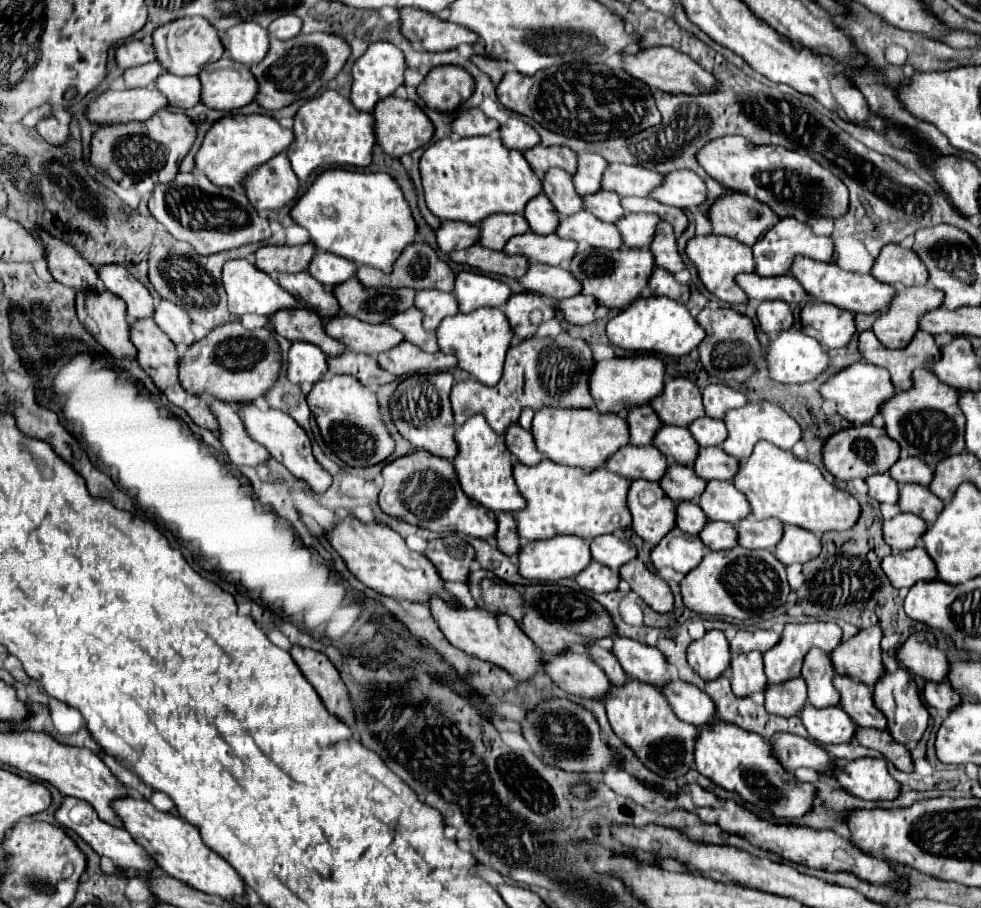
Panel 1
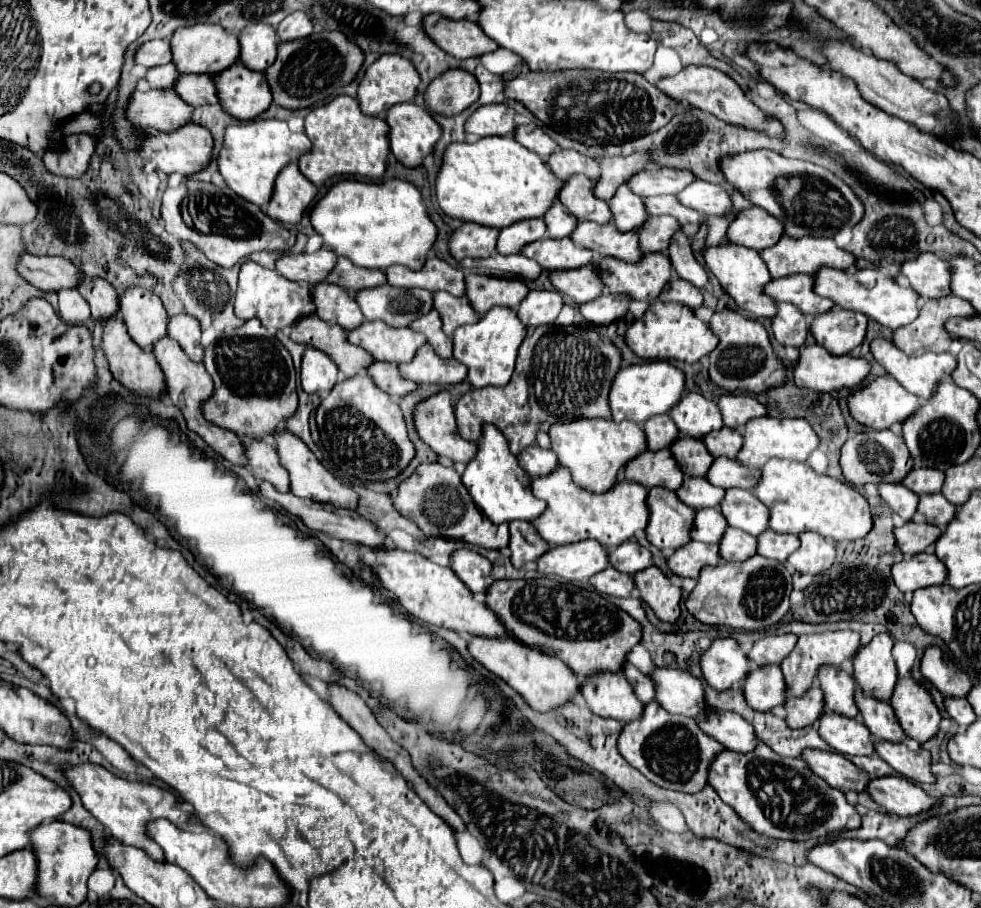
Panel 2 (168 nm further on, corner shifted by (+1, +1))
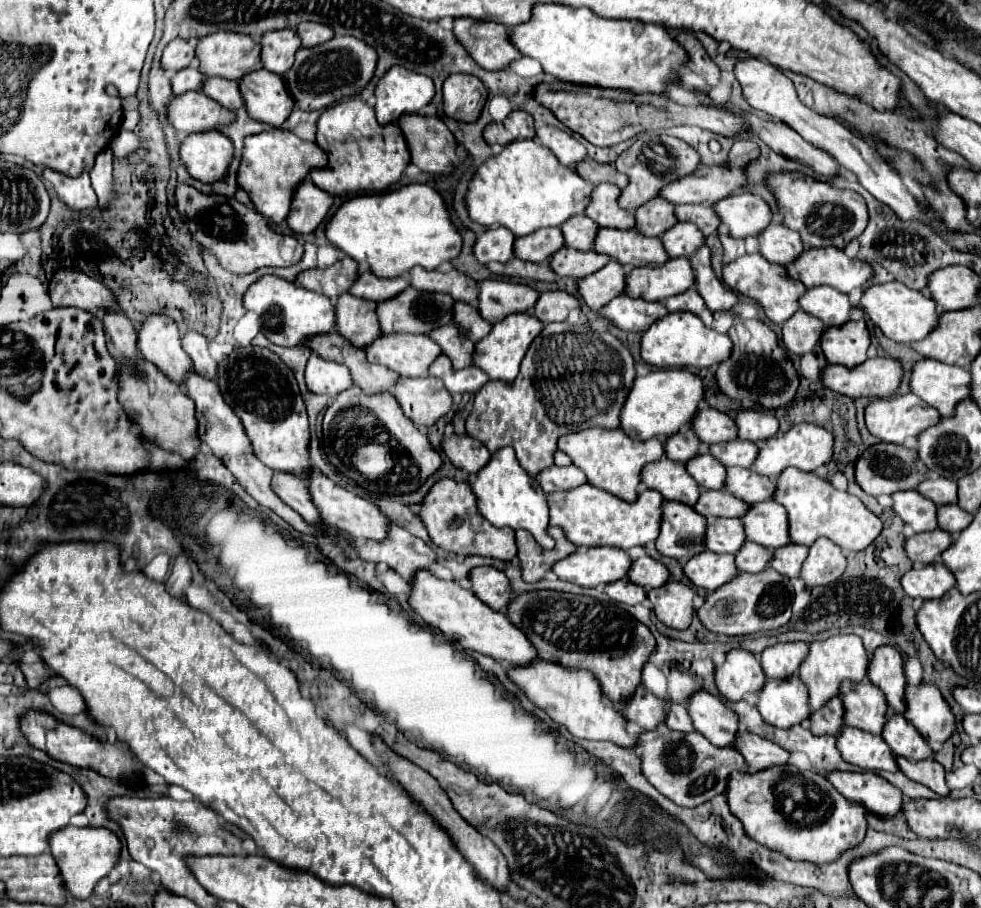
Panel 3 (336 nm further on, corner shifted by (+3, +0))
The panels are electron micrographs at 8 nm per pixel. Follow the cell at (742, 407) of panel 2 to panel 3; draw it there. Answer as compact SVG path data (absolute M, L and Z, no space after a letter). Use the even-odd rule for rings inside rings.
M740 408L734 414L734 422L738 428L740 440L760 442L778 432L778 420L772 414L758 412L758 410L742 410Z

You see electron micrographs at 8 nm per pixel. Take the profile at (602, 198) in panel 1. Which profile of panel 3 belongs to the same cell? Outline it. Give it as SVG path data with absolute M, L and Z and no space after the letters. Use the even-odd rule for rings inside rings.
M654 198L652 202L646 202L644 206L638 206L634 210L636 218L636 230L644 236L660 236L670 226L676 224L674 216L674 204L664 198Z

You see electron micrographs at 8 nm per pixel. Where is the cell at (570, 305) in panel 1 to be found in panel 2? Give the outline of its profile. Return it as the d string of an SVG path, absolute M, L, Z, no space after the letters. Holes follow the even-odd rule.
M604 293L594 301L588 301L580 307L580 313L586 321L594 325L610 325L618 319L624 319L630 311L630 295L626 293Z

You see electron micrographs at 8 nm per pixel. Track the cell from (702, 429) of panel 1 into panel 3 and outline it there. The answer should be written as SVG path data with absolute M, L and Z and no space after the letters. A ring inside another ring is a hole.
M740 440L736 442L720 442L720 444L710 444L710 454L724 466L742 466L750 468L758 450L754 442Z

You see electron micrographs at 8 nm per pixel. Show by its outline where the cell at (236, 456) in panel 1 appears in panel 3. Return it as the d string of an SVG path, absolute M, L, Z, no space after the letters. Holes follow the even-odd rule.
M274 472L272 476L272 490L278 494L278 498L282 498L282 502L294 508L306 522L322 524L320 512L312 504L308 488L304 484L306 484L304 478L296 478L296 474Z

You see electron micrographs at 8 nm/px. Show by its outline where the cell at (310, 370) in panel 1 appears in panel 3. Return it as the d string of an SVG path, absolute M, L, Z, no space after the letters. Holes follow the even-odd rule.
M312 354L306 366L306 386L314 394L324 394L334 398L338 392L352 386L352 378L346 366L328 362Z

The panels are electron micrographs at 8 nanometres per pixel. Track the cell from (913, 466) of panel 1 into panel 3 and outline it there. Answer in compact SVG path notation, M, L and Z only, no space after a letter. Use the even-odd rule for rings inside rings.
M926 478L920 486L916 486L916 492L936 502L936 506L956 502L956 482L948 478Z

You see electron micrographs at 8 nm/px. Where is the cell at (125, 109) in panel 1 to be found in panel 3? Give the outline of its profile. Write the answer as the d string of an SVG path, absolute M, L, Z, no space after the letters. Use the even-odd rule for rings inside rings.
M186 92L168 102L168 122L182 136L216 130L218 126L228 124L232 118L234 114L230 110L222 108L202 92Z

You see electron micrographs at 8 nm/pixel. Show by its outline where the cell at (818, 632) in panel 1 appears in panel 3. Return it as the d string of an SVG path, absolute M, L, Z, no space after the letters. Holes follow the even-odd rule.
M838 634L820 642L812 642L808 648L808 658L800 664L798 676L808 686L808 704L812 710L822 708L830 698L838 696L842 680L860 682L868 672L868 654L862 646L862 638L856 634Z

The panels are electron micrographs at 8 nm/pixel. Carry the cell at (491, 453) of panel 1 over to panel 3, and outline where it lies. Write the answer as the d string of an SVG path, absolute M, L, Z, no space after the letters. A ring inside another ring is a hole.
M504 446L500 450L496 450L490 458L490 462L474 474L472 482L472 492L476 494L476 506L480 510L480 514L496 528L502 526L510 526L512 530L524 528L528 530L532 536L536 536L536 542L550 550L554 546L554 540L546 534L546 526L548 526L548 504L546 504L546 494L540 488L540 496L536 494L536 486L532 482L530 474L524 474L524 470L520 468L516 454L510 446Z

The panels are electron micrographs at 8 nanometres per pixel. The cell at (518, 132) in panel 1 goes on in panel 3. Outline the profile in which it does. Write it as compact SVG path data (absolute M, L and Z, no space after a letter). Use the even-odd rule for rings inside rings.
M540 126L540 128L536 128L534 138L542 146L552 150L552 154L556 154L558 162L564 162L566 166L574 168L576 162L586 158L586 148L580 142L576 142L572 136L568 136L564 130L556 128L556 126Z

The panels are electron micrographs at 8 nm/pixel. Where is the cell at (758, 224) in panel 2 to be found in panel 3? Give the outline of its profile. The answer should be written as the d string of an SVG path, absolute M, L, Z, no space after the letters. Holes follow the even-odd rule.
M774 222L768 224L768 230L764 230L764 234L756 234L756 240L760 244L760 254L780 266L792 262L804 250L800 236L794 230L788 230L786 226Z

